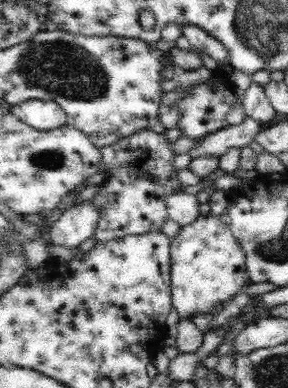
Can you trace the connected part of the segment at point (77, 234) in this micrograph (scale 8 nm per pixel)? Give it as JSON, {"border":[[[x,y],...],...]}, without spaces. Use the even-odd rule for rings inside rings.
{"border":[[[93,201],[79,202],[64,212],[51,229],[50,244],[77,248],[95,235],[101,219],[101,210]]]}

